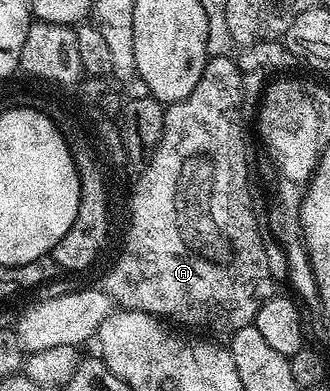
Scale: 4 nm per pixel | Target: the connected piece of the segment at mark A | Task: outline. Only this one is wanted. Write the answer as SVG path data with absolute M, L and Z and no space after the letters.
M229 55L209 57L199 83L195 83L195 91L191 91L191 95L181 101L172 102L165 109L162 137L151 150L153 158L148 158L141 170L146 169L133 185L133 194L130 192L127 197L127 228L131 235L123 240L121 254L103 282L105 294L121 309L142 309L152 317L160 317L189 331L206 329L209 335L231 335L254 324L259 315L259 307L263 307L265 300L275 293L273 273L269 270L269 253L265 250L267 237L263 232L263 221L257 218L257 209L253 206L253 177L249 174L250 151L239 153L243 157L235 159L231 165L235 177L229 173L229 181L223 181L223 167L217 167L223 163L217 159L223 157L223 153L217 153L221 149L203 151L199 145L203 137L209 141L209 137L215 135L229 135L231 147L233 129L242 129L247 125L245 73L233 59Z

